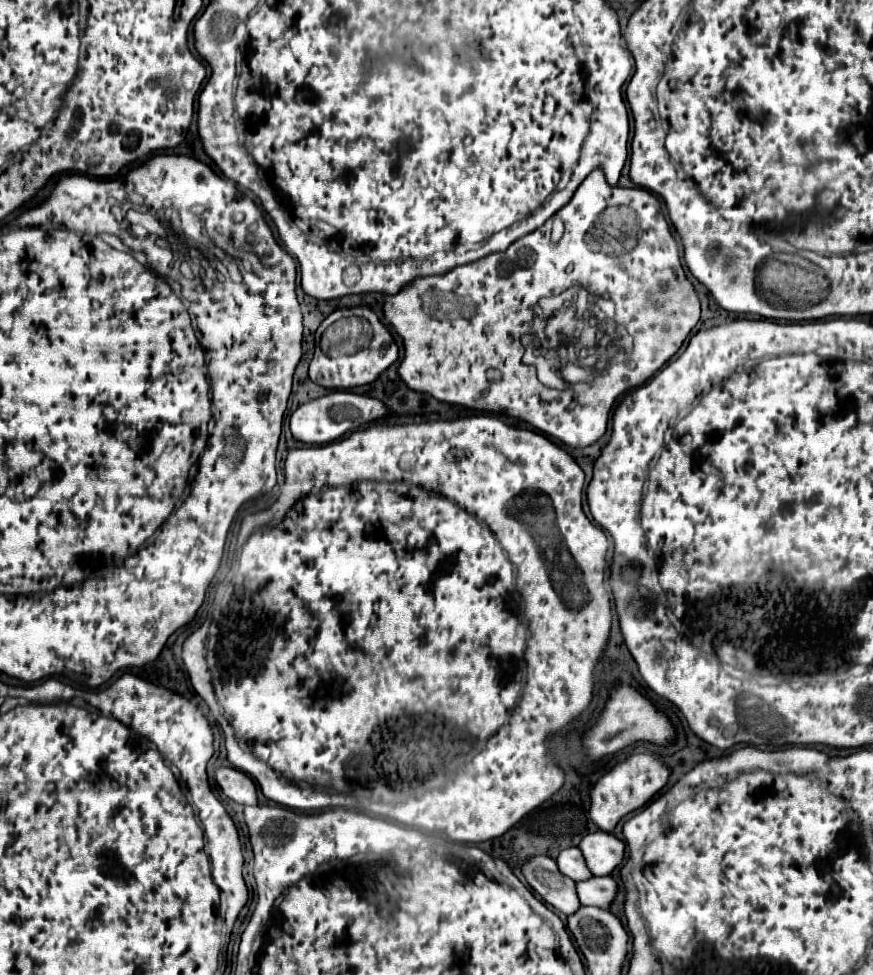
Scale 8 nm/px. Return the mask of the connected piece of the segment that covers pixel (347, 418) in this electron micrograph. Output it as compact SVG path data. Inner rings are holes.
M331 392L327 396L315 398L303 406L299 406L291 414L291 434L303 444L327 444L385 414L387 414L387 408L383 406L383 402L379 402L375 398L359 396L353 392Z

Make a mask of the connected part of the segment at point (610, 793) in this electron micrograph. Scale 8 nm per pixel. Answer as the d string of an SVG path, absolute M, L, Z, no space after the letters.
M639 752L629 756L627 760L615 764L599 782L591 788L591 820L597 824L599 830L611 832L615 824L633 810L645 806L669 780L669 768L651 752Z

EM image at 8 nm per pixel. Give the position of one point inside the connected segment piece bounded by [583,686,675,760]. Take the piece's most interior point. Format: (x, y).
(628, 717)

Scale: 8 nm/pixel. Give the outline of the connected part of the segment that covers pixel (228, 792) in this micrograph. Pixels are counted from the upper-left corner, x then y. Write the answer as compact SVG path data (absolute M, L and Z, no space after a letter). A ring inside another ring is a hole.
M217 768L215 770L215 780L221 786L223 794L231 800L235 800L237 804L243 806L255 806L257 804L257 788L253 784L253 780L237 770L237 768Z

